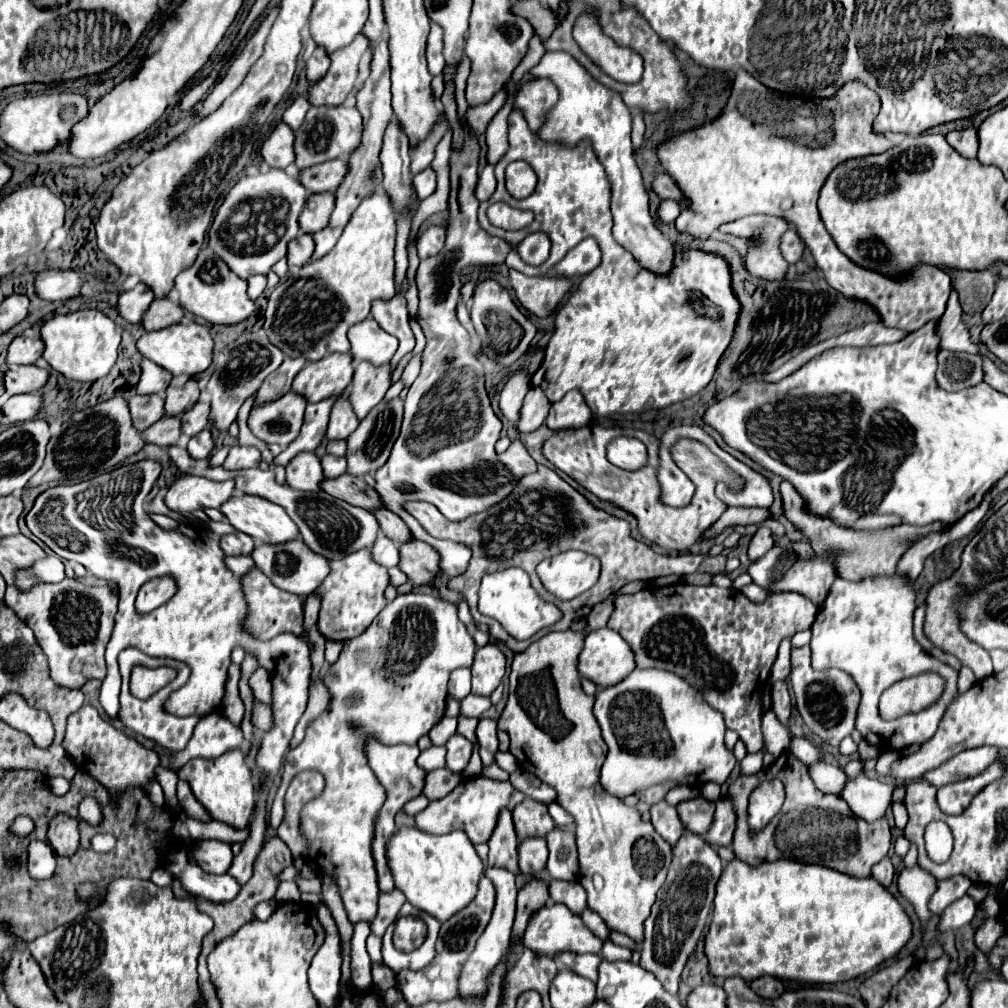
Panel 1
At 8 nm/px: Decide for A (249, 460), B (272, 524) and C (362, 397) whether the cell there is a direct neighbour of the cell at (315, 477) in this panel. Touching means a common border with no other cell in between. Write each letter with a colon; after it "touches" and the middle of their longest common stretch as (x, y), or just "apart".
A: apart
B: apart
C: apart

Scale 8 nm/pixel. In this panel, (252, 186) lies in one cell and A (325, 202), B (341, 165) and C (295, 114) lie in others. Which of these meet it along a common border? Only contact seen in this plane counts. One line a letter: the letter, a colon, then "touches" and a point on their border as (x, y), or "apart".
A: touches (301, 213)
B: touches (302, 184)
C: apart

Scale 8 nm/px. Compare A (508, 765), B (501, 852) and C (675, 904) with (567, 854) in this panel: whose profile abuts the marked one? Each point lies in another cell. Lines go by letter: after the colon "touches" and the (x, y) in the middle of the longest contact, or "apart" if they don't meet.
A: apart
B: apart
C: apart

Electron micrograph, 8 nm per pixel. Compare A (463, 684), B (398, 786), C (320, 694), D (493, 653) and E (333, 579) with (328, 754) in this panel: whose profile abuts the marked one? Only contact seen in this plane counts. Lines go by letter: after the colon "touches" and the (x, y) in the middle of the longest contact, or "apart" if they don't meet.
A: touches (458, 667)
B: touches (385, 793)
C: touches (319, 715)
D: touches (473, 657)
E: touches (368, 624)

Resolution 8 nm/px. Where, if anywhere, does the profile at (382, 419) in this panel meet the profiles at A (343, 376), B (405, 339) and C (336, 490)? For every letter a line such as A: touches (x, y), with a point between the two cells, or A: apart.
A: apart
B: apart
C: touches (354, 475)

